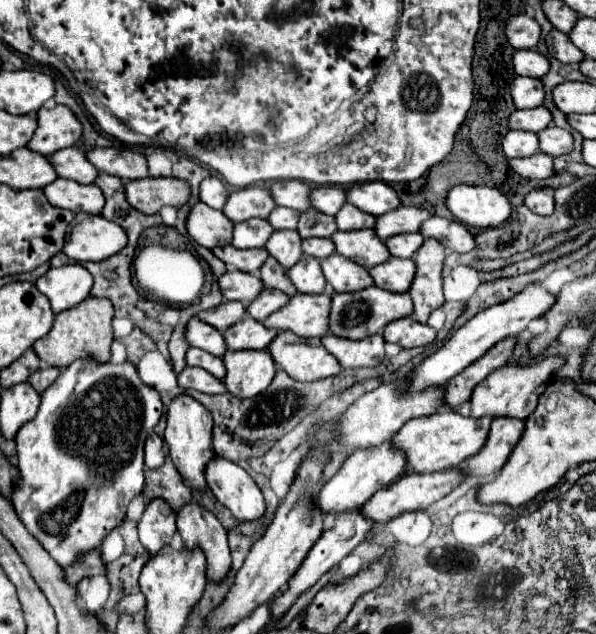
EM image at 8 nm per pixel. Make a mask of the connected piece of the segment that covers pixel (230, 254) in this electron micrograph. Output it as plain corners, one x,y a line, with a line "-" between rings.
218,246
212,250
222,262
226,262
228,268
236,268
242,272
256,274
260,270
260,264
268,258
266,248
254,248
254,250
238,250
234,246

